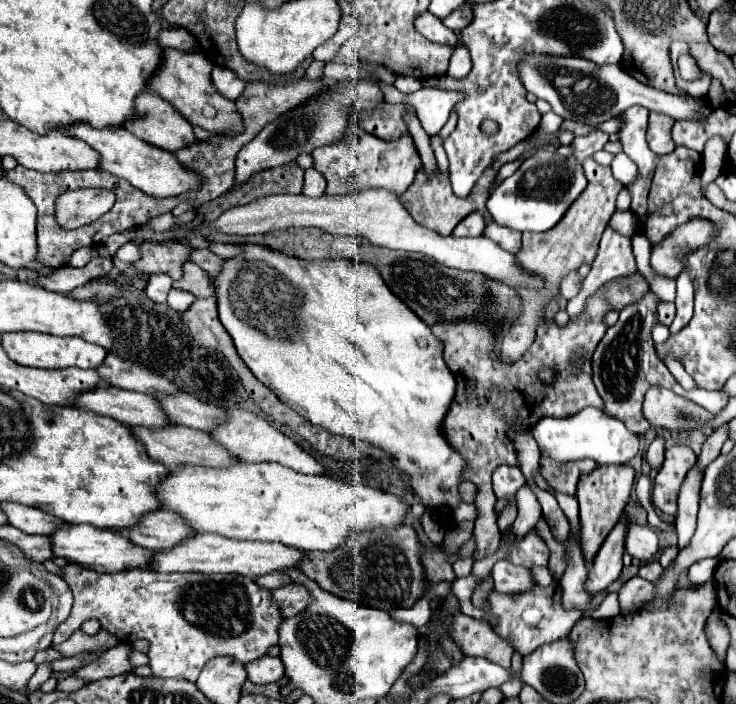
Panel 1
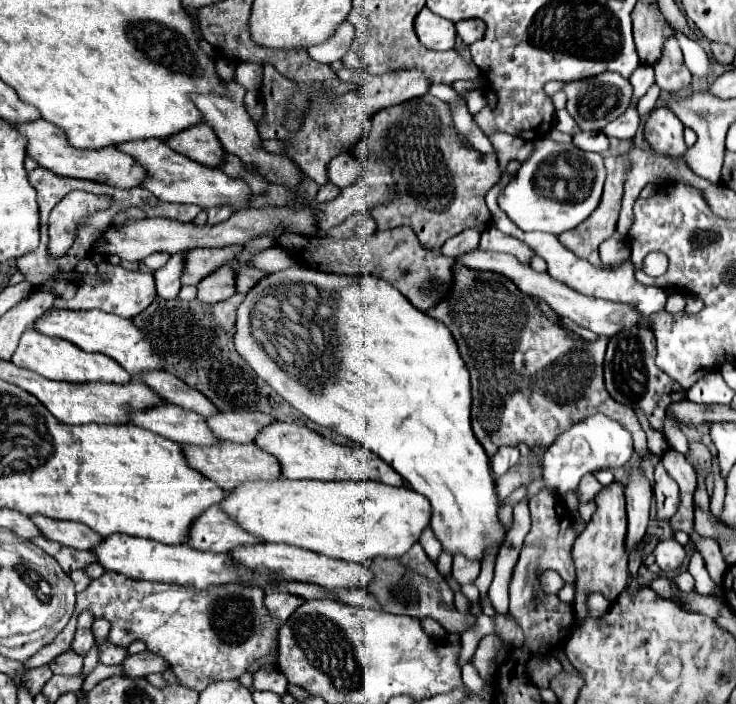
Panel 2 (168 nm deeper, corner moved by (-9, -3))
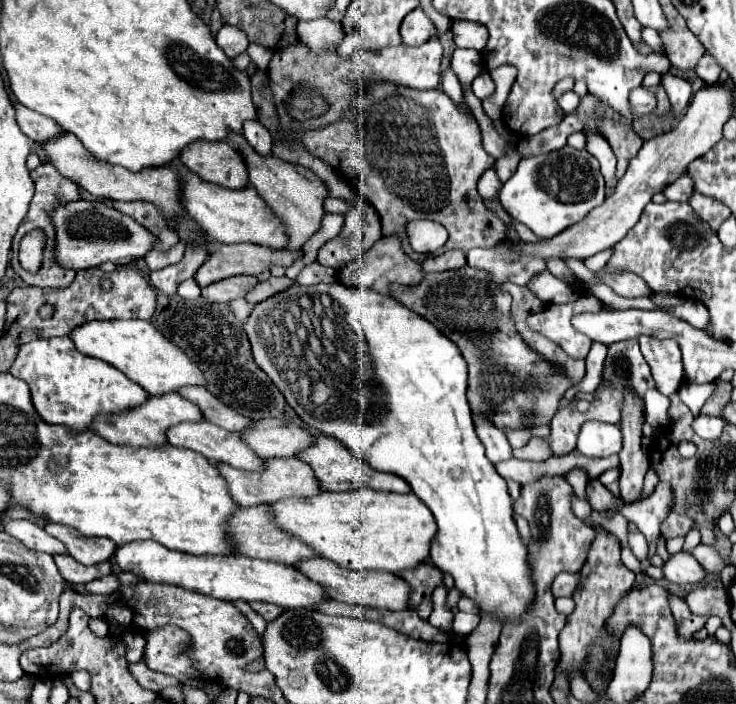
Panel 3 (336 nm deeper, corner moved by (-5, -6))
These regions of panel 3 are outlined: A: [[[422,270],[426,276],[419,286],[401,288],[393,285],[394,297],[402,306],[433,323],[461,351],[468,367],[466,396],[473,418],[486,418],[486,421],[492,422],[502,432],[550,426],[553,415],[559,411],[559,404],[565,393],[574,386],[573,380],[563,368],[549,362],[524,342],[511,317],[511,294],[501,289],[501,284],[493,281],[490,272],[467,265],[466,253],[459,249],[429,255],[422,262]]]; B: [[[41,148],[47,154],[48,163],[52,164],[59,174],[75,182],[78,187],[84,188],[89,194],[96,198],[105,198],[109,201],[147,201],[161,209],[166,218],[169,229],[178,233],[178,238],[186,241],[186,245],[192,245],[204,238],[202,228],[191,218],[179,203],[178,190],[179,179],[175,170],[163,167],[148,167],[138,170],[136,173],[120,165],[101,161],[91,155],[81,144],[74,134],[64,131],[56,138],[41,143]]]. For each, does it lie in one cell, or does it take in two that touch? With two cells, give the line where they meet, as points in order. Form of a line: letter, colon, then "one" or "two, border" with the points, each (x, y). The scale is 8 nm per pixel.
A: two, border (466, 265), (454, 269), (426, 273)
B: one

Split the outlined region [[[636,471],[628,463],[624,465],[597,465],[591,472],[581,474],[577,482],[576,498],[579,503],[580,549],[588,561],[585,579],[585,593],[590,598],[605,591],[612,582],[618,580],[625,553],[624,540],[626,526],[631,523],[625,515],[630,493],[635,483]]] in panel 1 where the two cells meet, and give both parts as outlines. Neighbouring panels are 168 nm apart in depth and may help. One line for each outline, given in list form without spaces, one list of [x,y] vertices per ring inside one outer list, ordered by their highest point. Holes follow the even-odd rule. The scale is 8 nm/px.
[[[628,463],[624,465],[597,465],[591,472],[581,474],[577,482],[576,498],[579,503],[580,549],[586,561],[593,560],[597,549],[614,526],[625,515],[630,493],[635,483],[636,471]]]
[[[623,515],[614,529],[608,533],[604,543],[597,549],[593,560],[588,562],[585,593],[590,598],[603,590],[605,591],[612,582],[618,580],[623,568],[625,529],[629,523],[631,523],[631,519],[628,515]]]

